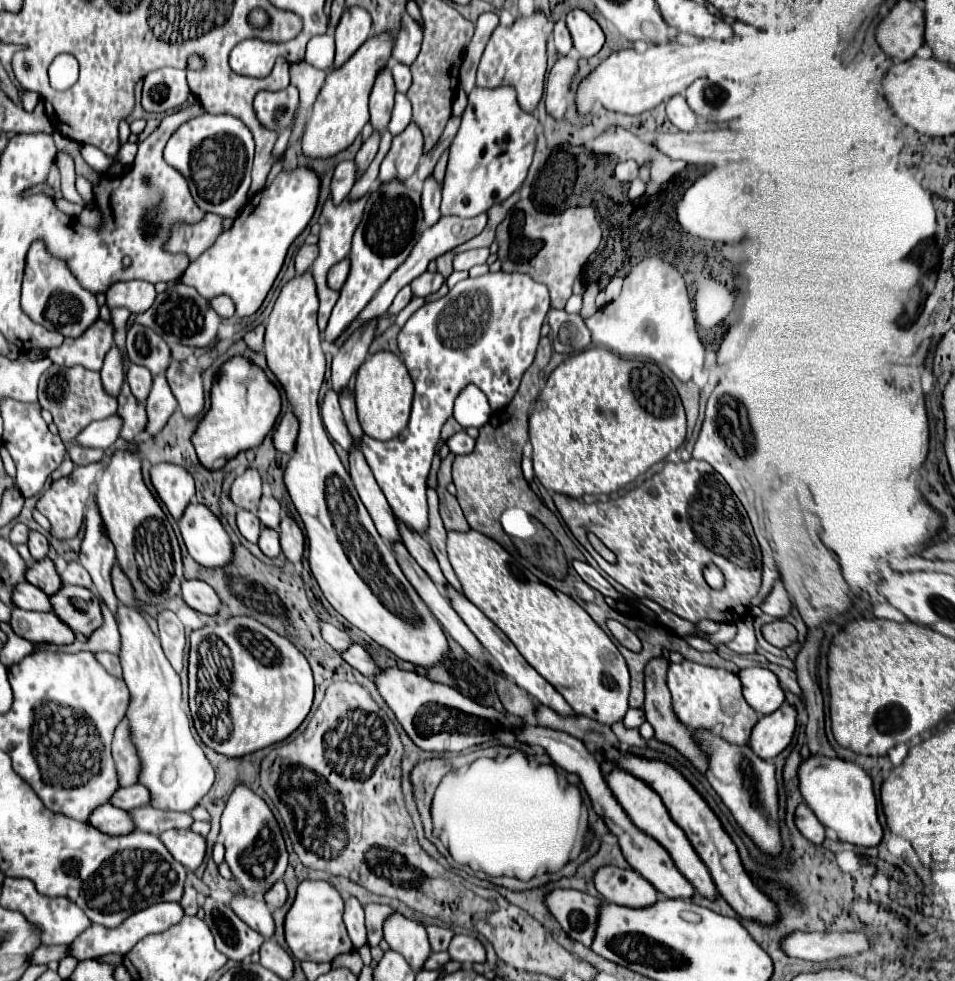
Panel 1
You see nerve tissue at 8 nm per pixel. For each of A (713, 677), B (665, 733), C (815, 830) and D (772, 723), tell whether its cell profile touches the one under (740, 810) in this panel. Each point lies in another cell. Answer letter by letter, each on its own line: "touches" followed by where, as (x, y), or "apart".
A: touches (719, 736)
B: touches (700, 749)
C: apart
D: touches (757, 754)

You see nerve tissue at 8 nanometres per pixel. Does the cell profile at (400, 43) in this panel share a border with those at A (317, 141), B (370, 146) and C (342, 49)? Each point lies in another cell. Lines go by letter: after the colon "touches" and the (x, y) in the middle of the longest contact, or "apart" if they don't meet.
A: touches (391, 48)
B: apart
C: apart

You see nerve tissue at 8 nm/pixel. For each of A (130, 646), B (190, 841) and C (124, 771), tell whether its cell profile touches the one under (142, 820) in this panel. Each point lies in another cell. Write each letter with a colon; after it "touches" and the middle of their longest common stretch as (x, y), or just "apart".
A: touches (169, 810)
B: touches (174, 828)
C: apart

